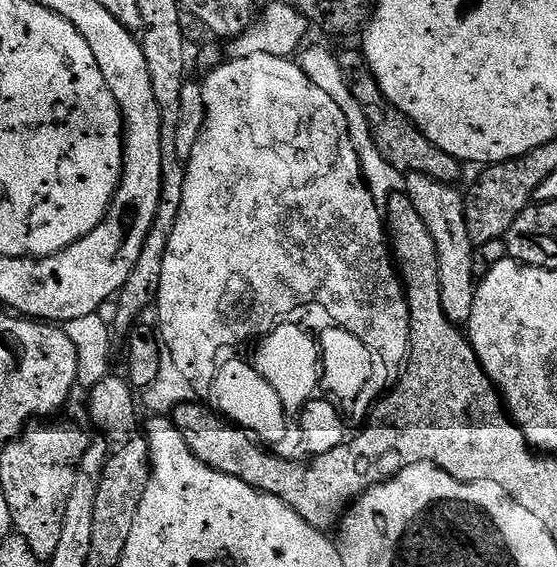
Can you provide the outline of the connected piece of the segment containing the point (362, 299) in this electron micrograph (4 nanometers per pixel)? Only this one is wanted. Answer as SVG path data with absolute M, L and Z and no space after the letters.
M257 55L240 59L228 58L215 70L206 72L205 79L201 84L207 115L204 117L204 125L200 130L200 136L197 137L196 145L193 146L192 156L185 162L187 173L185 189L178 196L181 201L181 213L177 217L177 225L173 225L169 245L165 249L165 257L161 265L161 281L157 292L160 323L158 326L161 328L161 339L166 350L178 361L188 359L191 363L199 362L189 367L189 375L194 386L203 389L208 386L210 380L215 378L216 364L213 362L213 353L217 351L217 347L239 341L261 327L267 329L271 321L283 321L279 331L271 335L267 349L263 349L263 359L256 360L255 366L275 389L274 398L282 407L289 405L289 407L299 409L299 403L305 399L305 391L303 391L305 389L303 387L305 357L309 353L313 353L315 357L315 347L321 345L325 331L339 329L341 333L349 335L351 339L355 339L359 345L365 347L369 367L363 379L371 379L371 383L375 383L375 379L383 379L390 384L393 377L400 374L401 368L407 362L409 348L412 345L411 315L407 293L397 270L392 248L389 246L388 228L385 226L380 204L375 203L367 184L364 183L359 157L350 141L345 113L340 105L337 105L335 97L319 89L302 71L300 64L291 57Z

